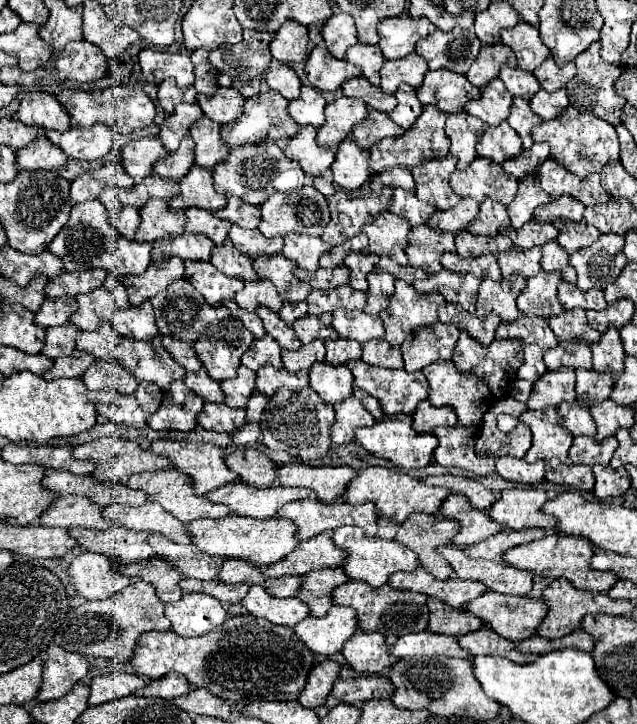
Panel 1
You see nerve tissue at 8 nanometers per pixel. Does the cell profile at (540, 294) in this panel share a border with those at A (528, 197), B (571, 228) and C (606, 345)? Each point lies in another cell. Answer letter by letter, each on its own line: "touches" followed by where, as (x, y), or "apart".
A: apart
B: apart
C: apart

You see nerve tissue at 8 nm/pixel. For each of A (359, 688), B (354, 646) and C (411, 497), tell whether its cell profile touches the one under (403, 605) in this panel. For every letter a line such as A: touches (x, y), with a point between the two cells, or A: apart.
A: apart
B: touches (372, 632)
C: apart

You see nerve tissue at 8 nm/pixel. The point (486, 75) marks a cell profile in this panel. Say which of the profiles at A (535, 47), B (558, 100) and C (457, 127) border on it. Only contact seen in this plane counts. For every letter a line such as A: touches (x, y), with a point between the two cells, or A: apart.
A: touches (512, 51)
B: apart
C: apart

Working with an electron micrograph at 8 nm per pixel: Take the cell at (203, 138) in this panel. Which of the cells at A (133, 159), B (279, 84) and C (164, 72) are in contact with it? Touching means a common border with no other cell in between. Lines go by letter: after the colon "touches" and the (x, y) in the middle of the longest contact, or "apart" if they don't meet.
A: apart
B: apart
C: apart

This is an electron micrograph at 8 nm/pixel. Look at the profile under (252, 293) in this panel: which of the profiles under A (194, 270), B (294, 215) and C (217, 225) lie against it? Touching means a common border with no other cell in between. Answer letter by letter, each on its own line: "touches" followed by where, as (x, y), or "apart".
A: touches (238, 291)
B: apart
C: apart

